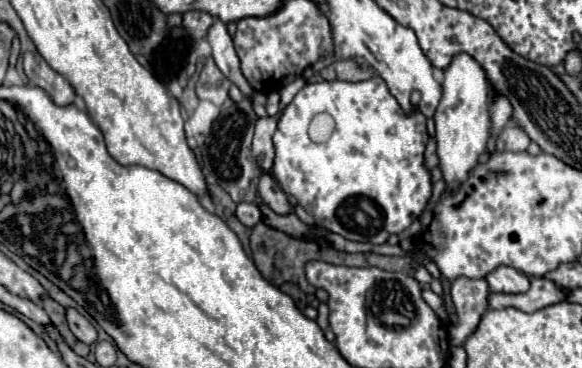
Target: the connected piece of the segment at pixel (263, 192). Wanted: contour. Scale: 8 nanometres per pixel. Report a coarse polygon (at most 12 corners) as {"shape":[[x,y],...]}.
{"shape":[[269,171],[259,177],[261,199],[279,215],[293,211]]}

